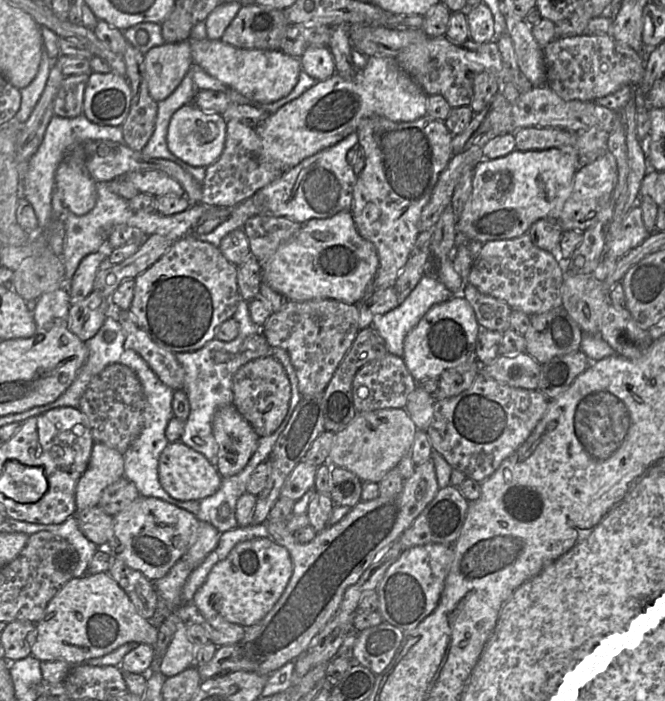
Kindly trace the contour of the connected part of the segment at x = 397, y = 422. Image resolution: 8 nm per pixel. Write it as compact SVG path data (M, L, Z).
M405 408L357 412L351 422L335 433L327 462L356 474L362 482L379 482L403 457L411 453L418 428Z

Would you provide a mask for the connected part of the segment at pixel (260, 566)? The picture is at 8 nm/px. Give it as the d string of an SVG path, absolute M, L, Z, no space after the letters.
M271 537L238 543L228 556L217 562L195 592L193 603L205 620L223 618L243 627L261 621L284 592L293 572L288 550Z

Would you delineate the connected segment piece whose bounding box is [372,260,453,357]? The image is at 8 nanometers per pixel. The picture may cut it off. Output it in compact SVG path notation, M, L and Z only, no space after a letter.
M428 263L428 271L421 277L409 296L396 308L373 319L372 326L385 341L388 353L399 357L404 355L404 339L406 335L419 323L427 311L435 304L449 300L453 293L435 276L434 263Z

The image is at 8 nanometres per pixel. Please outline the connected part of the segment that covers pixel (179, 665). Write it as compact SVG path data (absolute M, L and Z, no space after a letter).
M178 623L165 655L157 659L157 669L166 678L178 675L195 664L196 649L197 647L187 637L186 623Z

